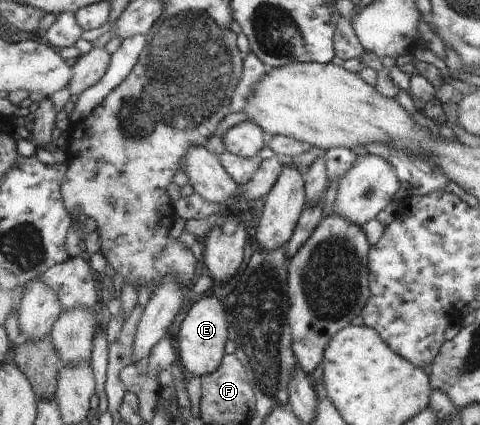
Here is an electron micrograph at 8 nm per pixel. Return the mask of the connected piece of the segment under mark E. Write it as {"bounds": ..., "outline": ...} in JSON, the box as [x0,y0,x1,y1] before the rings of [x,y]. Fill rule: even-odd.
{"bounds":[177,297,229,378],"outline":[[[204,297],[197,301],[187,312],[181,323],[177,342],[179,345],[180,366],[189,375],[200,378],[212,375],[220,369],[223,359],[227,355],[224,351],[229,339],[229,315],[222,301],[216,297]]]}

